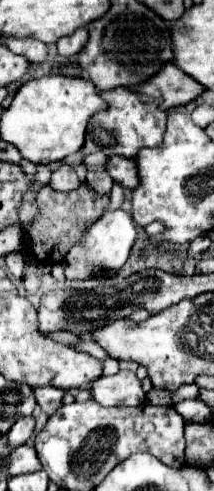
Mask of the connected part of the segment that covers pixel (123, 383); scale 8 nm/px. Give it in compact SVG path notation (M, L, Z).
M119 371L111 377L99 377L89 387L91 399L103 407L127 405L137 407L145 403L145 393L141 389L141 381L131 371Z

